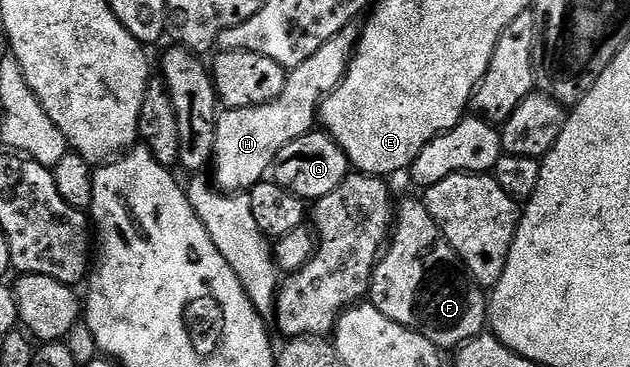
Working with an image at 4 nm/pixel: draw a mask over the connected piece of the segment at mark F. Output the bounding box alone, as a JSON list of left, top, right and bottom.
[367,197,489,348]

